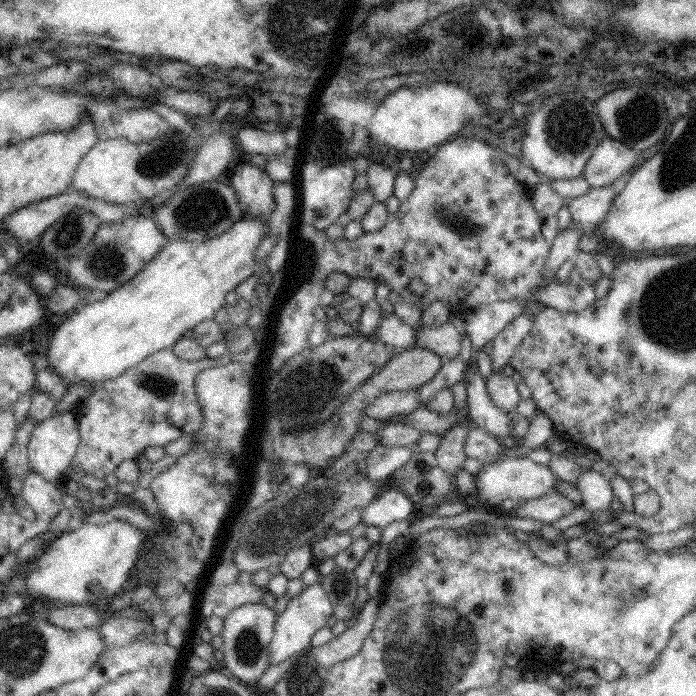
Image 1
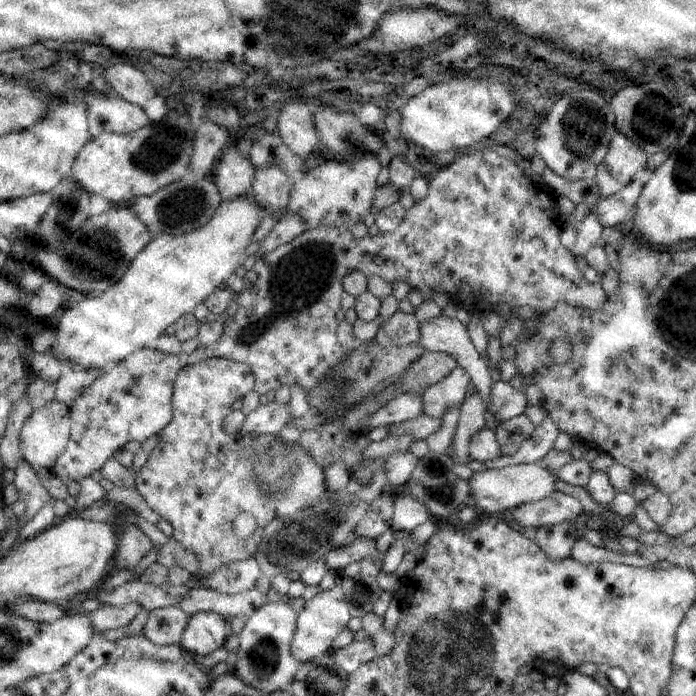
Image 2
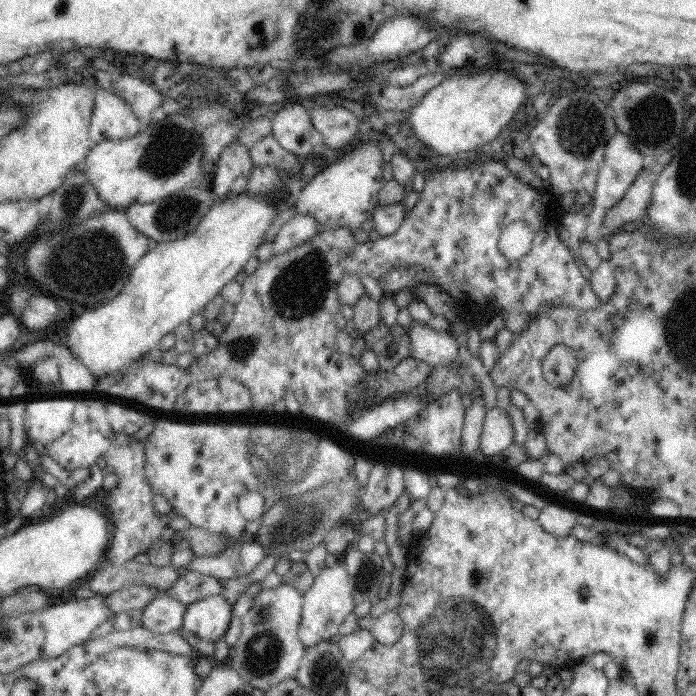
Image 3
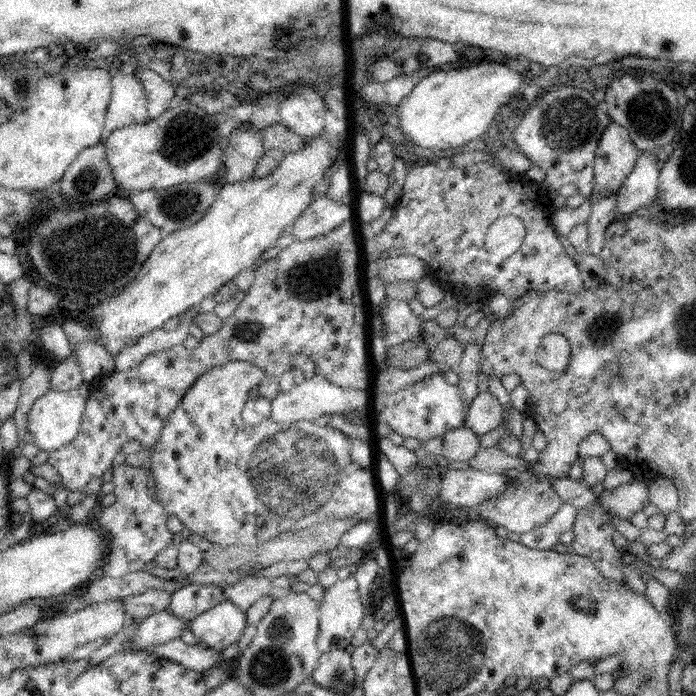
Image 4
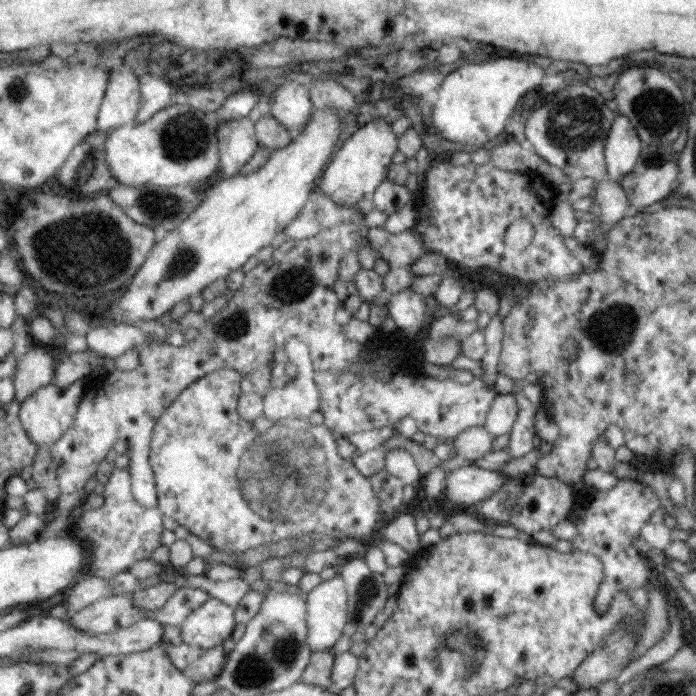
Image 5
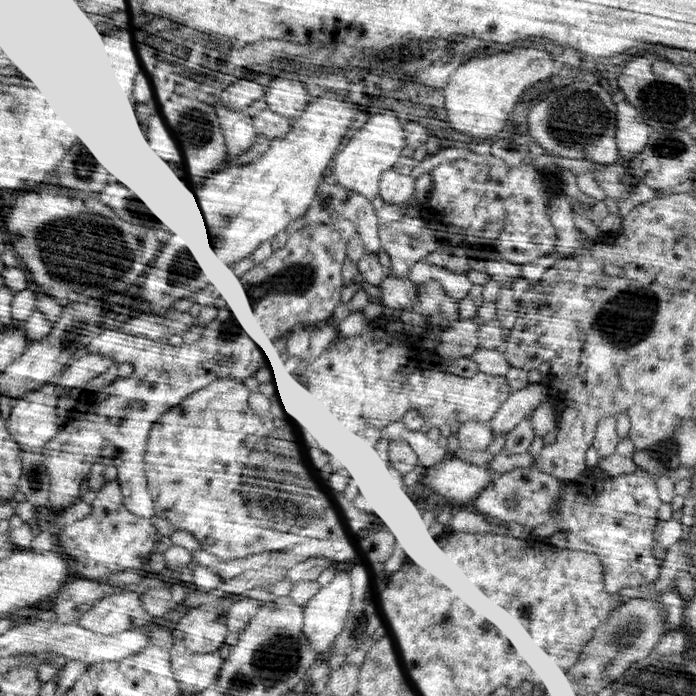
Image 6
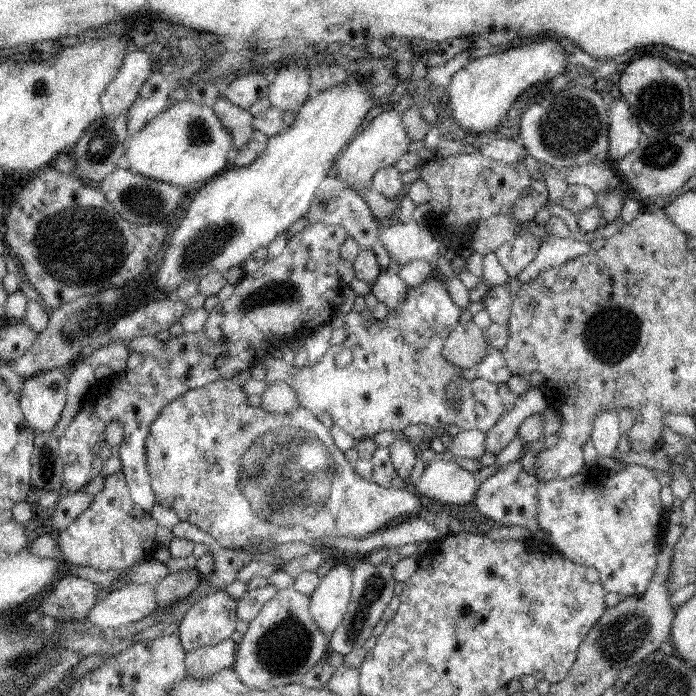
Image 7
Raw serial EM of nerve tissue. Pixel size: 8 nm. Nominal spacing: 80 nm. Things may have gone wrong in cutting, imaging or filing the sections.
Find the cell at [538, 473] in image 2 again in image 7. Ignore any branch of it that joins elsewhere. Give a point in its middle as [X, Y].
[444, 480]

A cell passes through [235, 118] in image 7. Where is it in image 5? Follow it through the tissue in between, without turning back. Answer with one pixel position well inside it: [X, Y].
[238, 144]

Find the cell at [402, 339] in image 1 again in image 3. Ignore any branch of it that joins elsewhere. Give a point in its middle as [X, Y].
[390, 345]

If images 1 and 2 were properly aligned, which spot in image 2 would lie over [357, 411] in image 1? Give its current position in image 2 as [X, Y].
[374, 416]

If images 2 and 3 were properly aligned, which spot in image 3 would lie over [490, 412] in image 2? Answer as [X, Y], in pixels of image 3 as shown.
[486, 438]

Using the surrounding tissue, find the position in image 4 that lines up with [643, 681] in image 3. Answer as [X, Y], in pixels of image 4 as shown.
[634, 689]

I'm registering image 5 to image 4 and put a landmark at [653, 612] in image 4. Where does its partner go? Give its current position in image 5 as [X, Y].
[661, 611]

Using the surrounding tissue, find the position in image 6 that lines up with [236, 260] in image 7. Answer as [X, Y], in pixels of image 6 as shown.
[244, 249]

